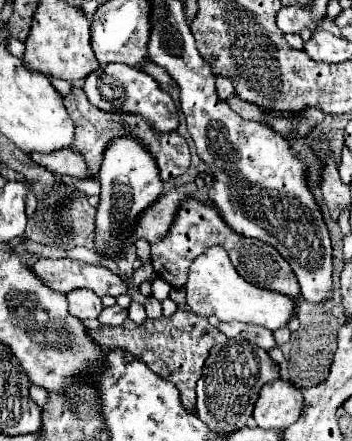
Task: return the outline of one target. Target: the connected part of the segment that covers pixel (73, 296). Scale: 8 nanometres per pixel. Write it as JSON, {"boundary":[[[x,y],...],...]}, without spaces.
{"boundary":[[[85,289],[71,291],[67,295],[67,301],[69,301],[69,313],[81,321],[97,319],[103,309],[101,299],[93,291],[85,291]]]}

